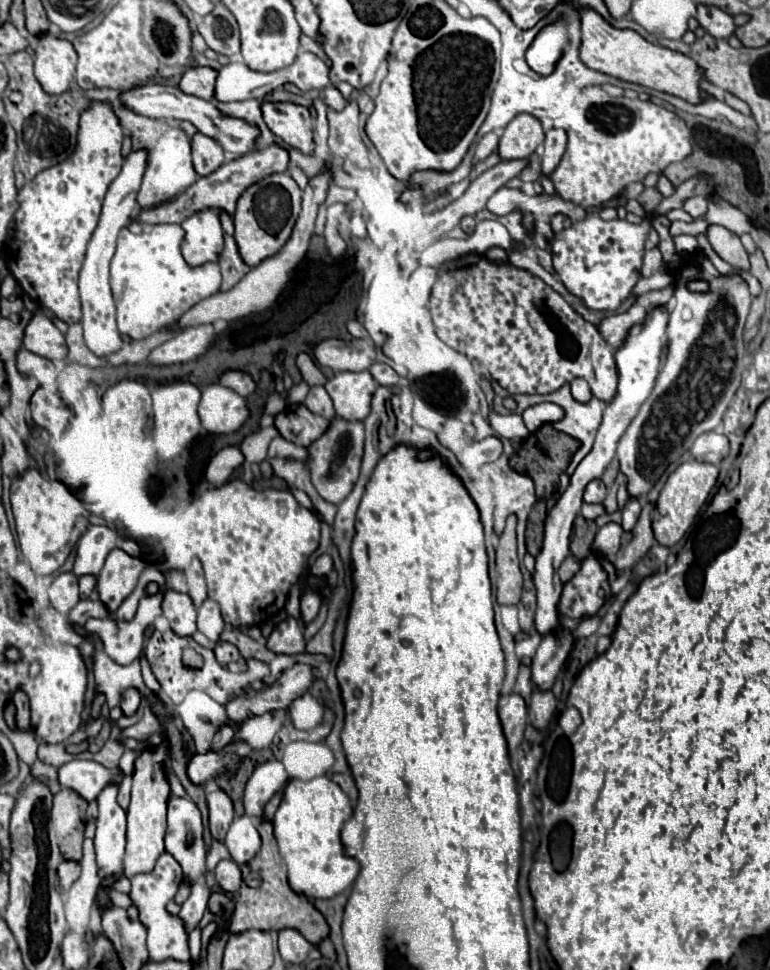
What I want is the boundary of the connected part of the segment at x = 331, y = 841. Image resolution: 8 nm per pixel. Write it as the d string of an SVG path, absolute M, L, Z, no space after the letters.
M328 776L288 782L272 824L280 854L288 868L288 882L294 892L304 894L310 900L326 900L346 892L346 888L352 886L358 876L358 862L344 856L340 842L340 830L350 816L350 798Z

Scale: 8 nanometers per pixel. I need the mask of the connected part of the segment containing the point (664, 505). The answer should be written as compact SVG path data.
M684 462L680 464L666 480L654 512L652 512L652 528L654 528L654 536L662 546L674 546L684 534L686 530L692 526L696 514L700 512L702 504L706 502L710 490L714 488L718 480L718 468L714 464L706 464L706 462Z

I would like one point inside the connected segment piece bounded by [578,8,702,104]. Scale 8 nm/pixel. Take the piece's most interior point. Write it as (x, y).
(624, 54)

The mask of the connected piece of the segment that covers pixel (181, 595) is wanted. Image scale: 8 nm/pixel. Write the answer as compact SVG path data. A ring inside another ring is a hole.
M164 590L162 614L178 636L192 636L196 632L196 610L188 592Z

